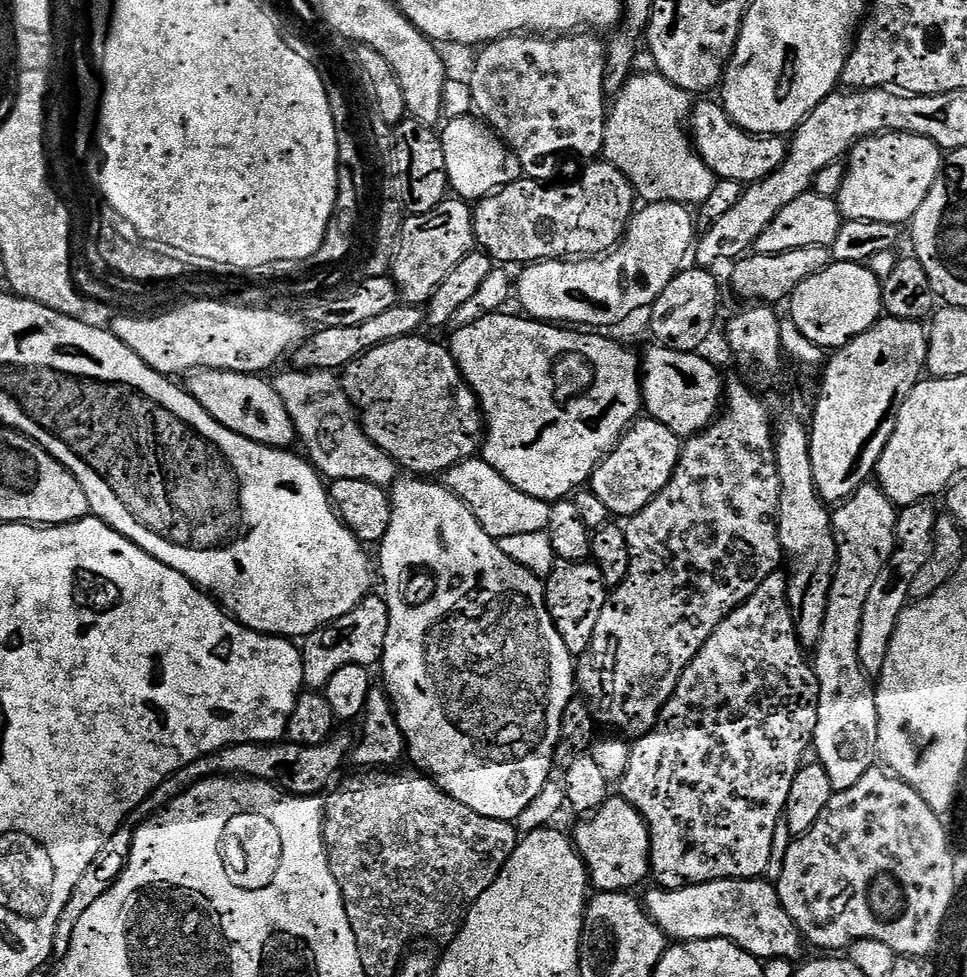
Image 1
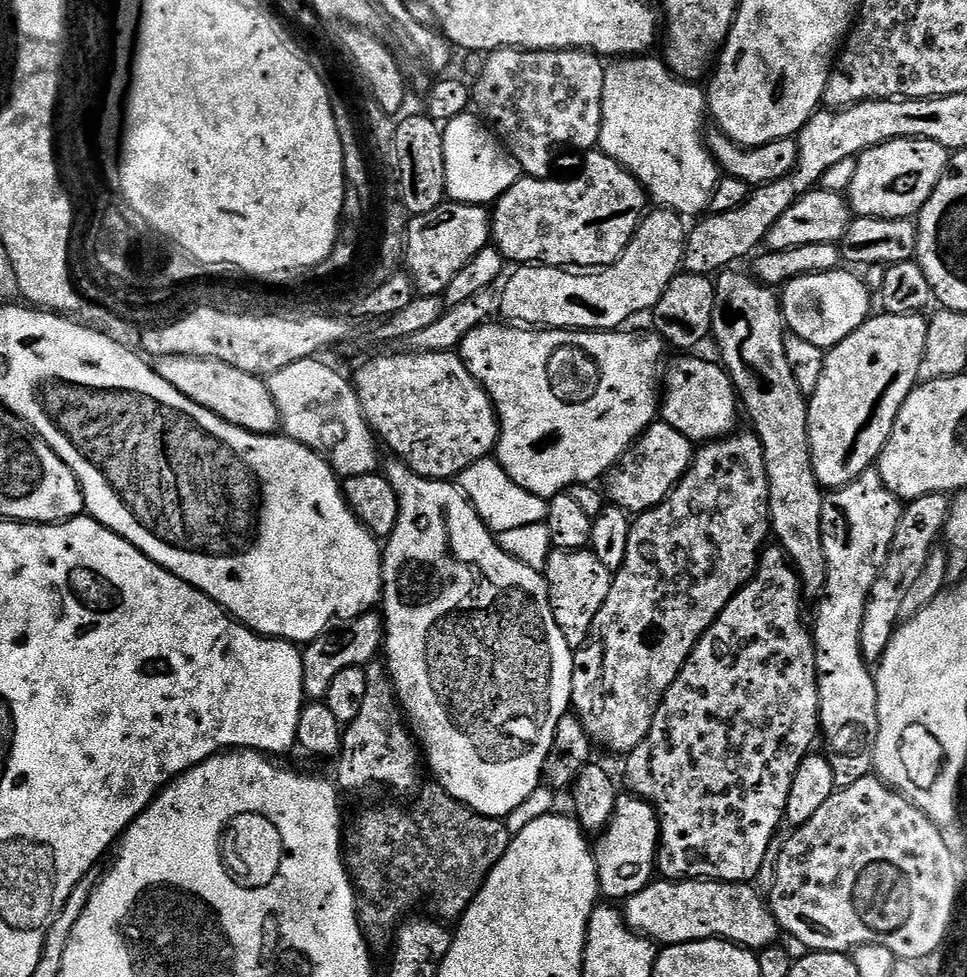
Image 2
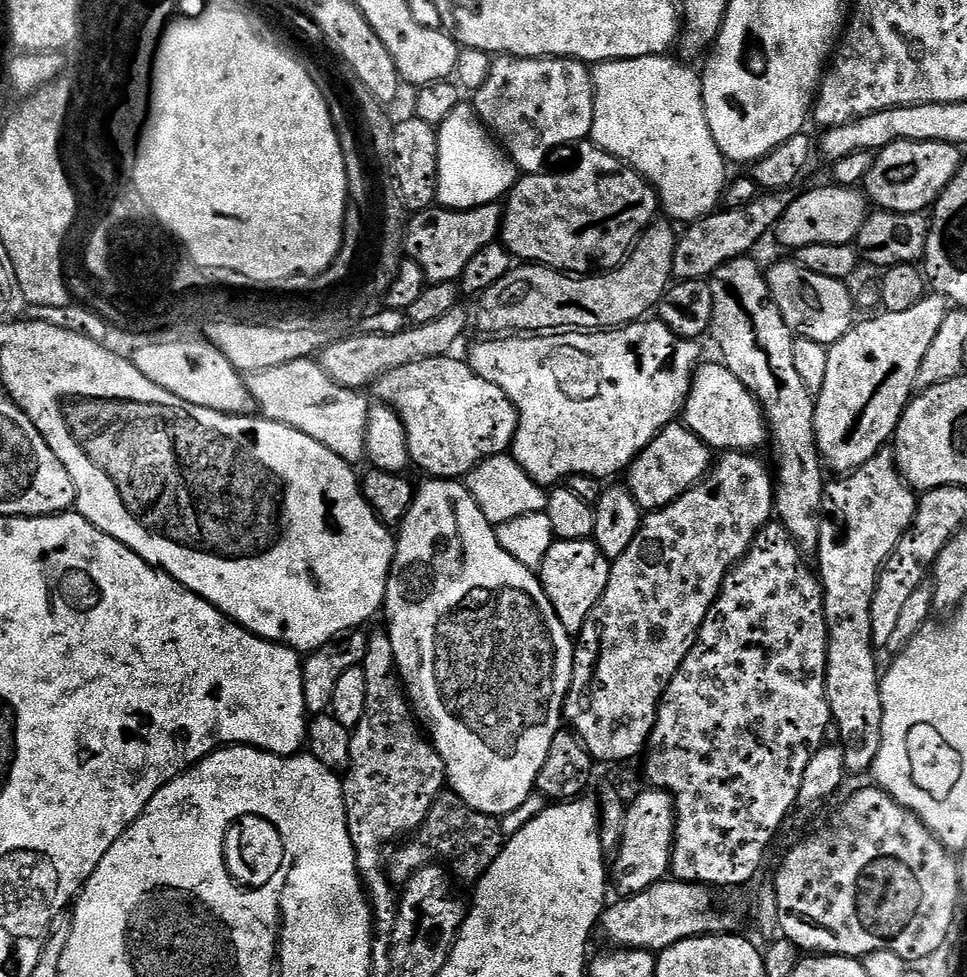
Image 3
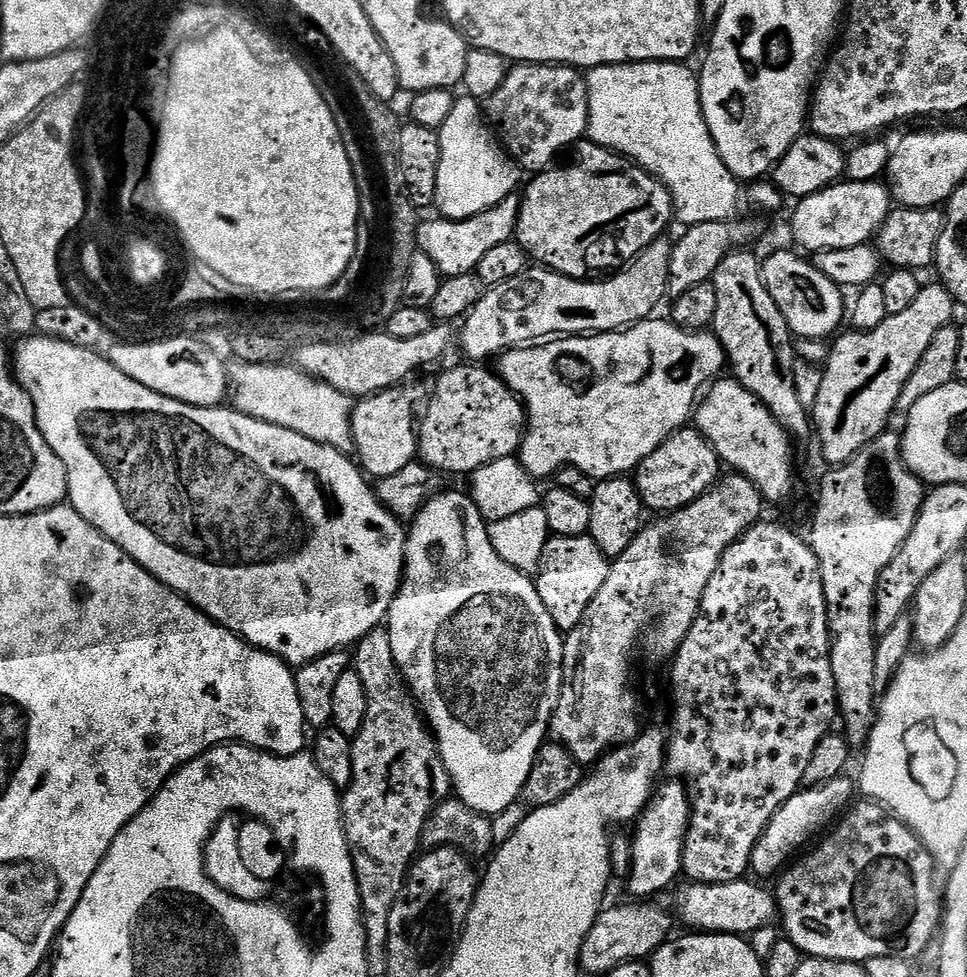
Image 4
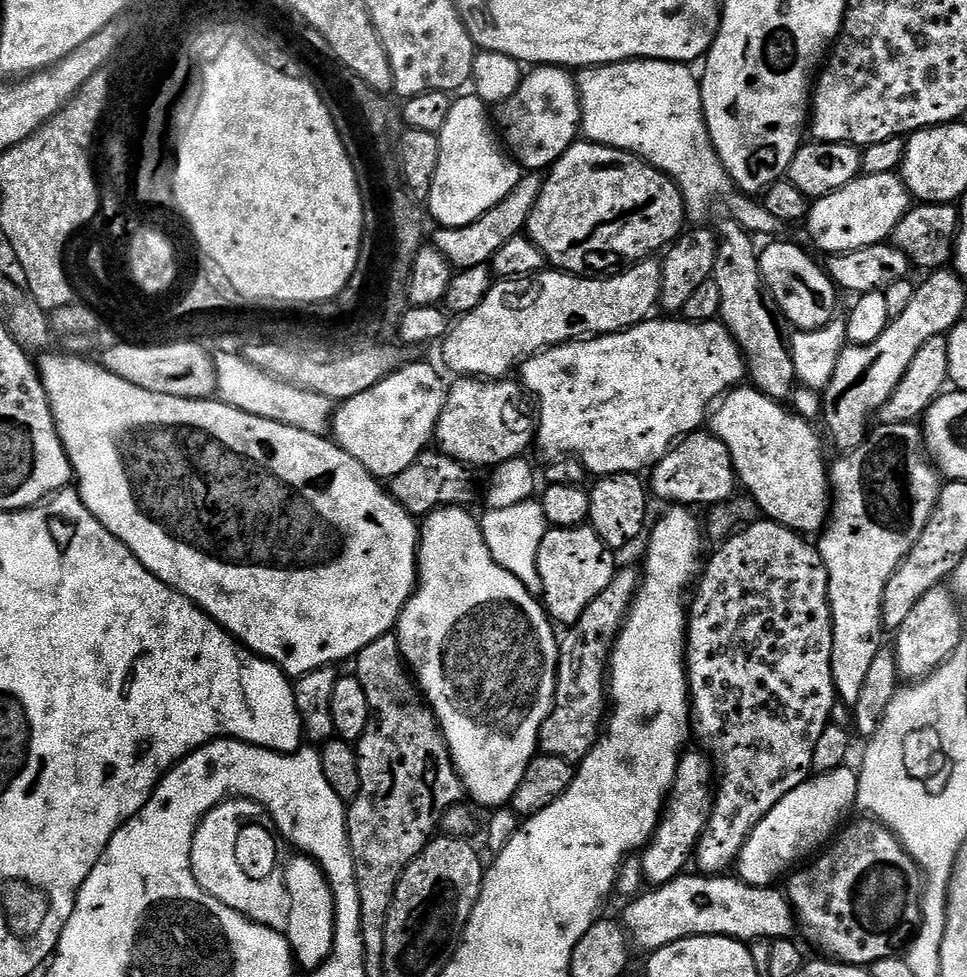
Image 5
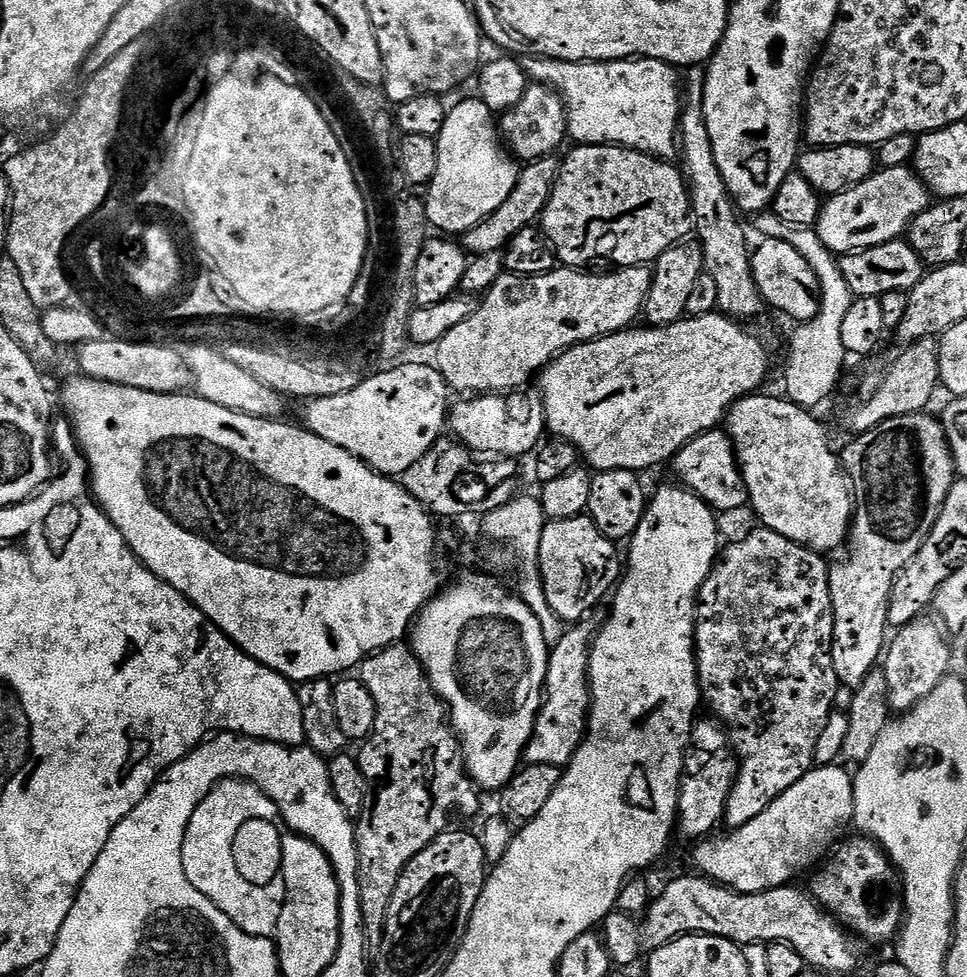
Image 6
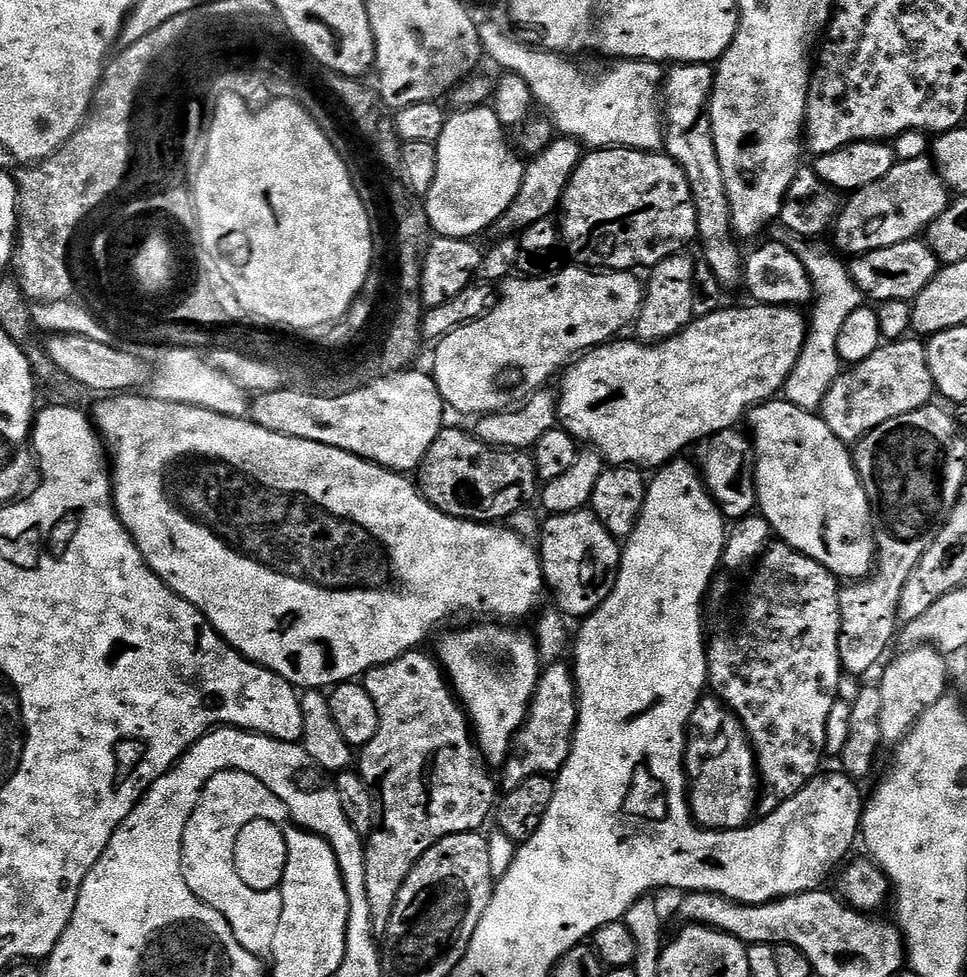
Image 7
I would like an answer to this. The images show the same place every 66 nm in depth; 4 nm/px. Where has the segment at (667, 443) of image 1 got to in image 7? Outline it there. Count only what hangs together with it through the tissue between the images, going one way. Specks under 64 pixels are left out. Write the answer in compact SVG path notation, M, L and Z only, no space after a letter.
M727 428L709 436L699 445L698 471L708 487L708 493L720 506L729 521L743 520L757 511L754 445L747 435L736 428Z

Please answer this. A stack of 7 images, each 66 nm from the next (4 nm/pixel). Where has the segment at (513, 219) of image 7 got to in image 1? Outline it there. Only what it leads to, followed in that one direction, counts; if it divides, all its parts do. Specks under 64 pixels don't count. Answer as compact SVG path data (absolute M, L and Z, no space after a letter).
M446 198L440 205L421 216L409 215L401 226L401 235L393 258L390 275L396 283L399 299L406 304L427 305L438 286L477 247L471 203Z

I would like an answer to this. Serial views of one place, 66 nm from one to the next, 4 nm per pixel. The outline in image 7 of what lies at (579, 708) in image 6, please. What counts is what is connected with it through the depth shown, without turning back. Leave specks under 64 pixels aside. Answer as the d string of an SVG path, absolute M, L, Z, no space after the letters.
M567 663L549 664L540 673L536 692L532 695L532 705L528 717L512 742L512 751L502 765L505 789L516 788L526 778L552 776L563 768L572 749L572 736L576 732L576 678Z

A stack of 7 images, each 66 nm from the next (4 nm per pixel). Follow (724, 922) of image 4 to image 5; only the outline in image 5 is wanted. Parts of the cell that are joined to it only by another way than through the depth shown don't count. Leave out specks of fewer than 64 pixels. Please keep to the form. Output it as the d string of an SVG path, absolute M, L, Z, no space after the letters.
M732 874L718 876L688 875L678 875L670 882L653 887L625 903L628 905L624 908L622 923L633 949L641 948L644 954L651 954L662 946L670 946L674 942L685 940L691 936L728 936L732 940L745 942L774 941L791 937L792 931L794 933L797 931L798 925L792 910L792 903L788 901L787 895L781 889L779 892L779 887L759 888L758 886L750 886L745 880Z

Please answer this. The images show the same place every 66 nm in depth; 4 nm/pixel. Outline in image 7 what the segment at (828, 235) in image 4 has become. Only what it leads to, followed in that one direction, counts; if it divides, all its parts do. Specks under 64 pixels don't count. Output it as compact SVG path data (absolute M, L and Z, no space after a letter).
M931 159L898 162L886 178L847 197L834 225L835 247L841 253L859 254L915 240L930 226L930 222L934 222L934 218L938 218L938 214L942 214L942 210L948 208L949 203L950 189Z

